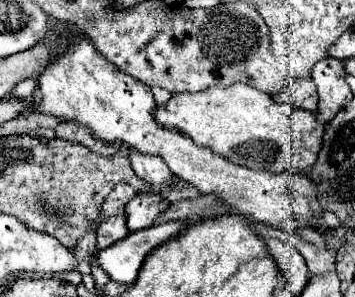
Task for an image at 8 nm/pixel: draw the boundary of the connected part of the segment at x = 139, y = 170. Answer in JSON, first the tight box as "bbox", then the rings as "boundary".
{"bbox":[130,149,172,193],"boundary":[[[132,149],[130,161],[132,161],[132,169],[136,171],[136,175],[142,177],[150,185],[150,193],[160,193],[162,189],[166,189],[170,185],[172,171],[168,169],[168,165],[164,165],[164,161],[160,157],[142,155]]]}

